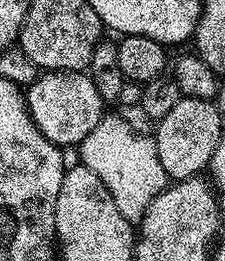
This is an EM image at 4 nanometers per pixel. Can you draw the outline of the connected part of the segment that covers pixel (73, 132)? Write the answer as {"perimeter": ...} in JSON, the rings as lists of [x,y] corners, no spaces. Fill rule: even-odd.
{"perimeter":[[[49,70],[41,73],[26,88],[26,105],[38,132],[54,145],[79,147],[94,127],[104,119],[106,103],[94,88],[92,75],[78,70]]]}

